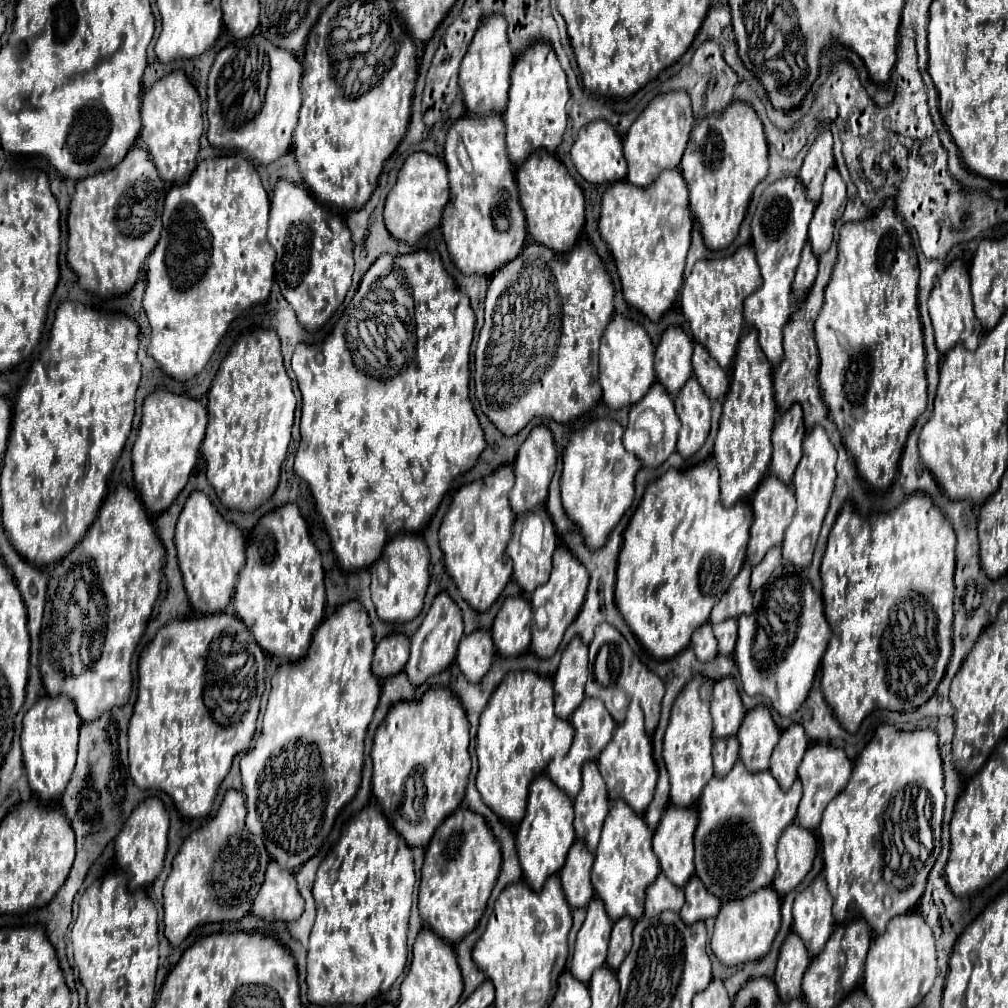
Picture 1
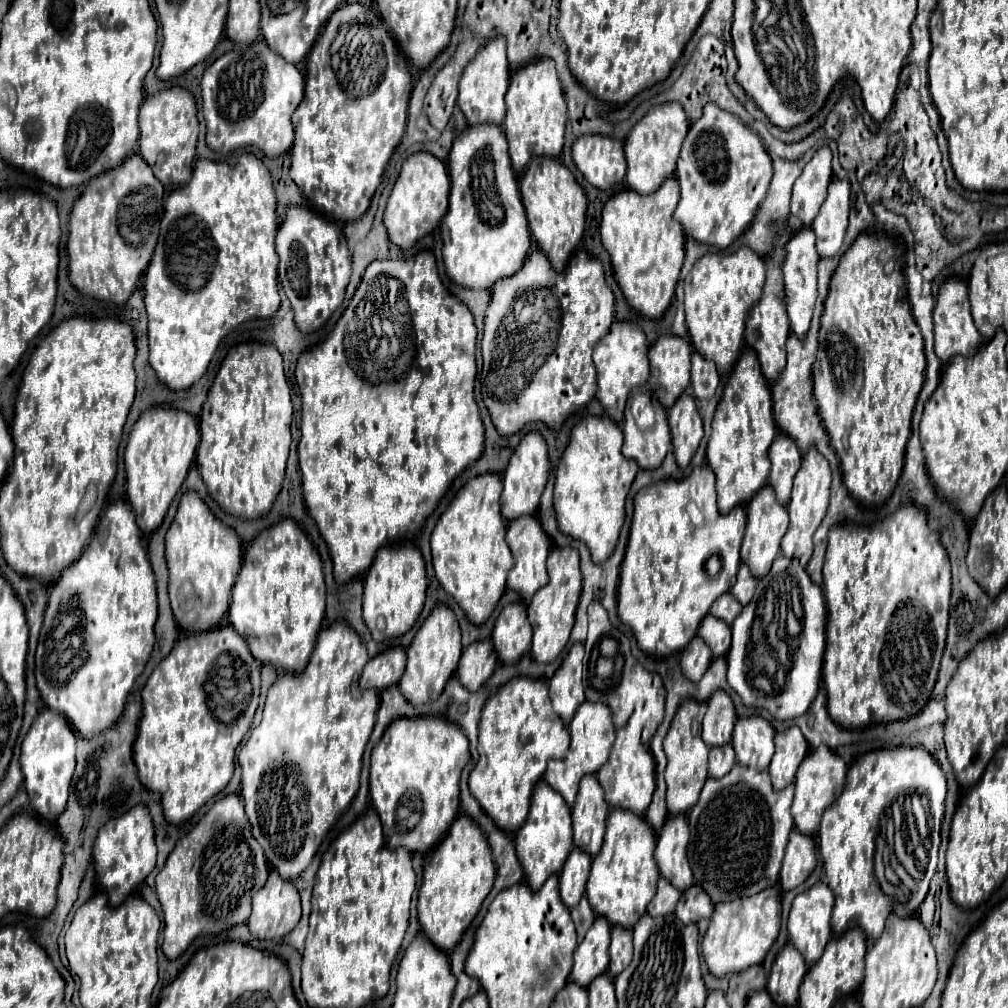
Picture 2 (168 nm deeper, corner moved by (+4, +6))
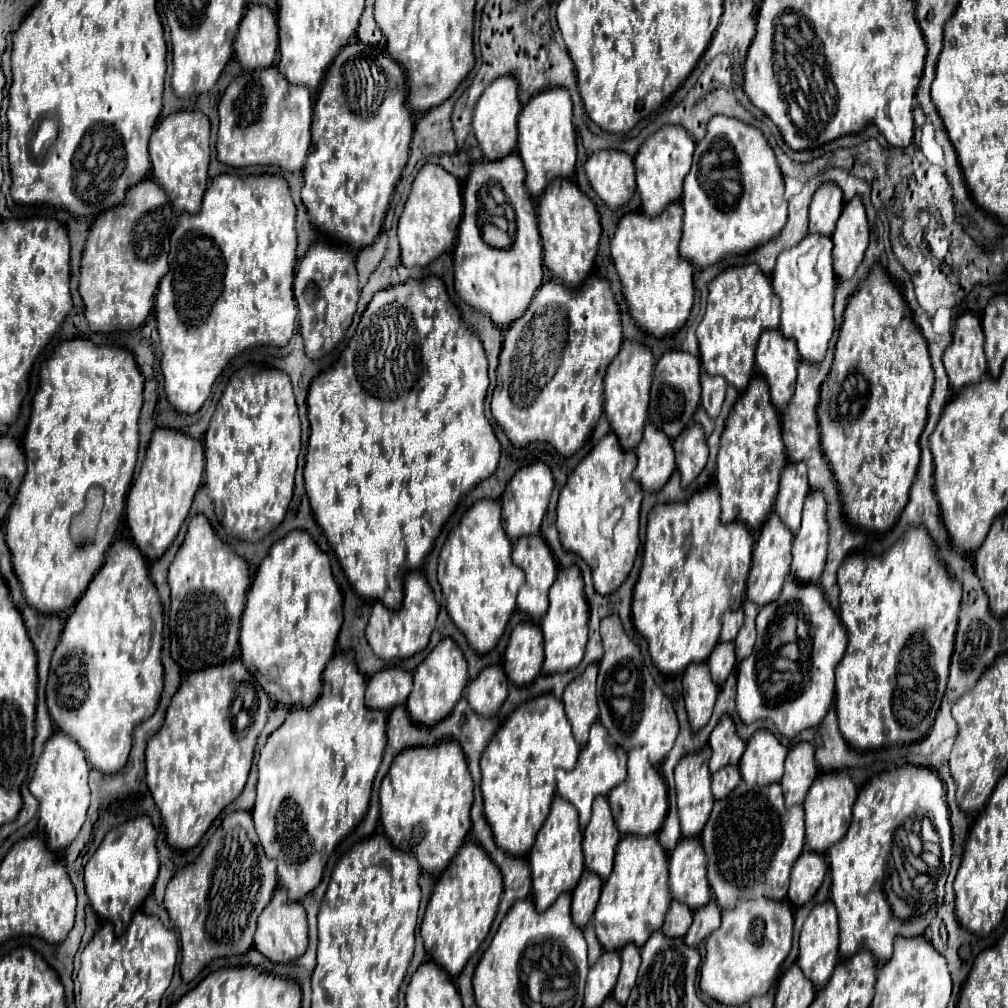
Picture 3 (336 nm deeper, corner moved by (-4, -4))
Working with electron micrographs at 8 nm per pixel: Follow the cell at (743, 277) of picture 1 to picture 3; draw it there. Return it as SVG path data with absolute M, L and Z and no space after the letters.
M758 265L728 267L708 285L708 307L698 325L700 361L708 375L722 375L730 385L744 391L754 375L754 355L762 331L780 327L780 299Z

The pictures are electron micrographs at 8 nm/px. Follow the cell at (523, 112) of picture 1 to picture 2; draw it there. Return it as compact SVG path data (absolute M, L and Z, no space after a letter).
M540 57L538 61L530 61L522 69L514 71L506 93L506 107L508 111L502 129L508 139L512 167L518 173L526 169L532 155L550 155L550 157L560 155L566 129L566 99L552 59Z

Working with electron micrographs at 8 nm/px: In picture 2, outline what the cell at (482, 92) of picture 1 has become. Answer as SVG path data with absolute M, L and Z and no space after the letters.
M496 35L466 65L458 83L458 91L460 91L458 107L462 109L468 125L478 125L478 123L500 125L504 121L504 115L506 115L504 95L508 89L508 81L510 81L510 67L506 59L506 37Z

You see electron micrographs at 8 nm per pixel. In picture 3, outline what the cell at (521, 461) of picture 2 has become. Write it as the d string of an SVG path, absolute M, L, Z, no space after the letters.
M534 461L532 465L522 467L520 471L514 473L514 477L510 479L510 483L508 483L508 487L506 487L506 491L502 493L502 499L500 499L504 531L510 539L520 539L524 535L538 535L540 533L542 517L546 513L552 487L554 487L552 471L542 461Z

